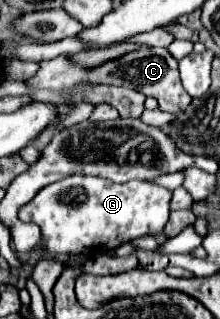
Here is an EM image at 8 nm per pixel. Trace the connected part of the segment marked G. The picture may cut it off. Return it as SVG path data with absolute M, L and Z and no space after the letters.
M69 176L59 182L53 182L39 190L31 202L19 208L19 220L21 222L35 222L41 228L41 244L27 254L17 252L17 258L21 262L27 262L35 266L45 254L75 254L75 256L97 256L101 252L109 252L125 242L131 242L141 236L155 236L169 220L169 200L171 192L167 188L155 186L151 182L139 182L131 180L125 184L107 182L105 178L95 176Z

